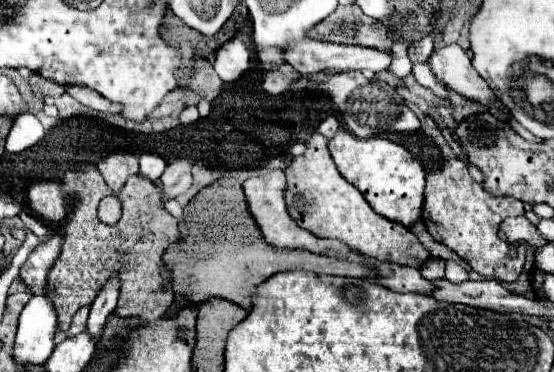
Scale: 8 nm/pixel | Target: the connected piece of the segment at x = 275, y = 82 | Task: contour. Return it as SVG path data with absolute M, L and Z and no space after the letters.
M285 63L277 69L271 69L265 72L263 78L263 91L271 95L279 95L289 87L289 85L301 77L291 65Z

